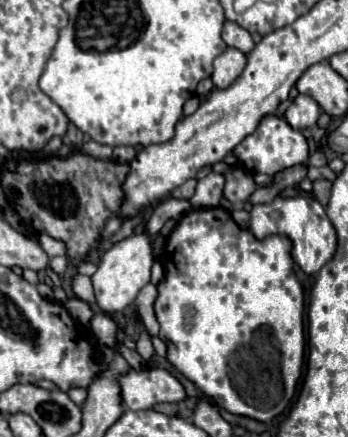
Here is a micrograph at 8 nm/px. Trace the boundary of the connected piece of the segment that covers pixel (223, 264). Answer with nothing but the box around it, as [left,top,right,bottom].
[154,207,304,421]

